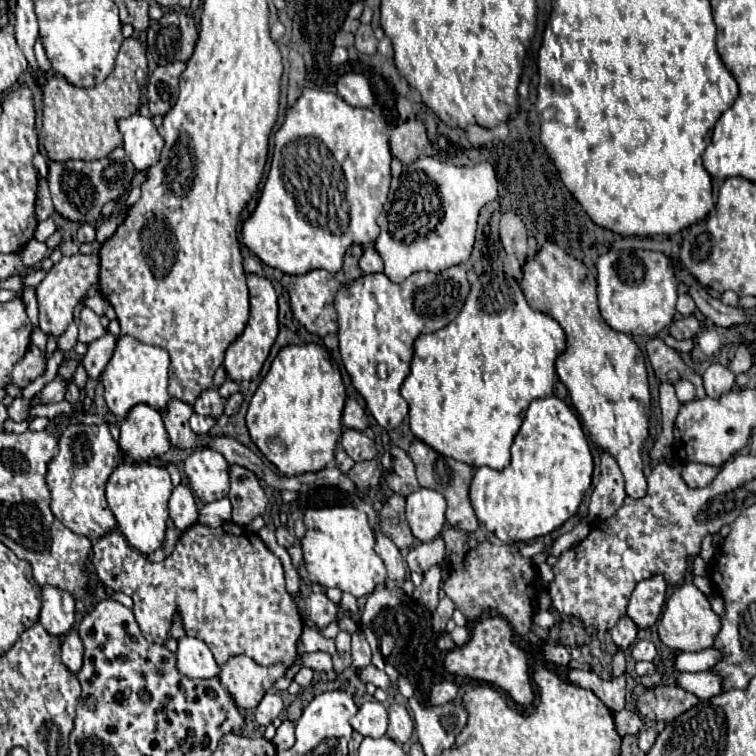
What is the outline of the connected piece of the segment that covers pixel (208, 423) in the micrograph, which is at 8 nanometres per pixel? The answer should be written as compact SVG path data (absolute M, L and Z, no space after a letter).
M197 413L191 415L191 429L193 429L195 433L209 433L213 425L215 425L215 419L213 419L213 417L197 415Z

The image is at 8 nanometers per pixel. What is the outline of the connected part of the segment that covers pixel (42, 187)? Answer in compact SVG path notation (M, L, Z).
M40 177L38 180L38 191L35 213L37 213L37 219L43 221L47 219L49 215L53 215L55 212L51 194L48 187L46 178Z

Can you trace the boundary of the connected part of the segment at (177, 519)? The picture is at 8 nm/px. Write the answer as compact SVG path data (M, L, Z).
M181 483L179 487L173 489L171 501L169 501L169 513L171 513L171 519L173 519L175 527L181 529L181 531L195 525L199 513L197 513L195 497L193 497L193 493L187 485Z

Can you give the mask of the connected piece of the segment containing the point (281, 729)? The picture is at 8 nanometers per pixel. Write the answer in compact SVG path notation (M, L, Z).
M285 719L279 727L277 727L277 735L273 737L271 741L275 745L277 751L285 751L285 749L291 749L293 743L295 743L295 723Z

